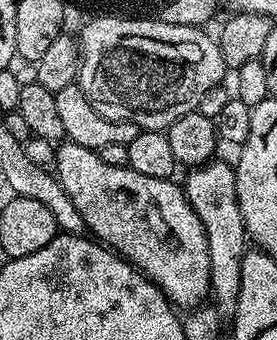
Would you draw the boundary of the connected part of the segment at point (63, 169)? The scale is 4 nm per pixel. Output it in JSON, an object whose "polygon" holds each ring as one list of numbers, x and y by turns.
{"polygon":[[64,140,56,146,54,177,62,184,66,196,74,200,74,208,82,216,85,227,103,245,119,254,125,262,131,262,141,274,146,275,165,294,173,307,195,308,209,297,210,248,206,248,206,230,198,214,185,194,185,187,172,178,142,176,126,166,102,164,99,153,90,148]]}

